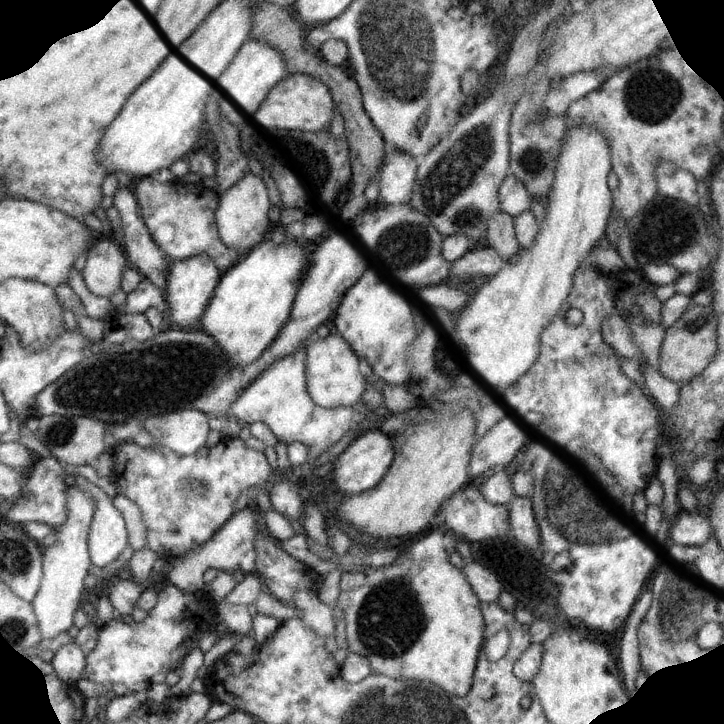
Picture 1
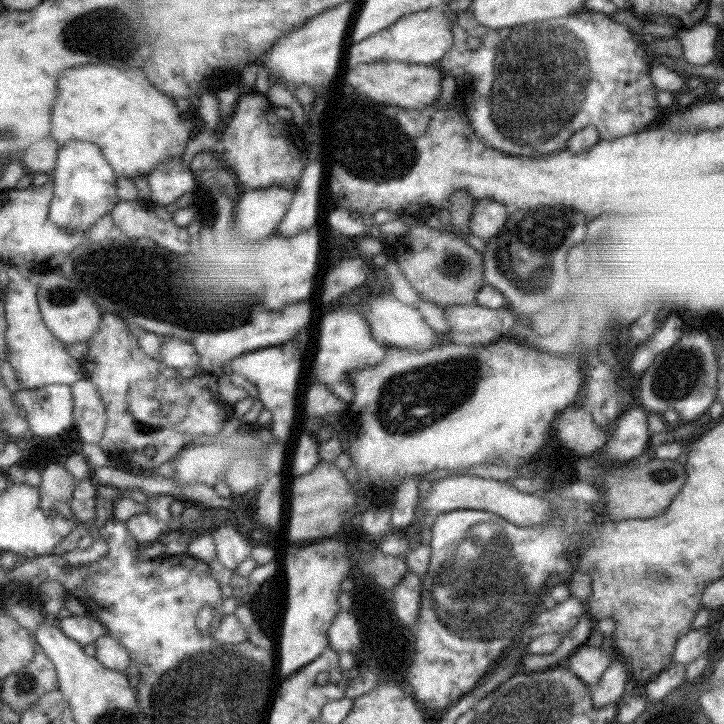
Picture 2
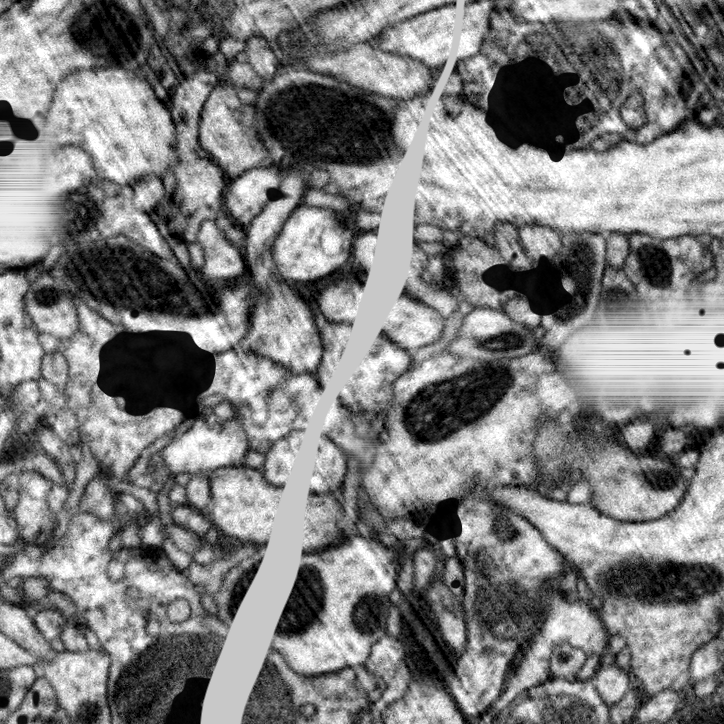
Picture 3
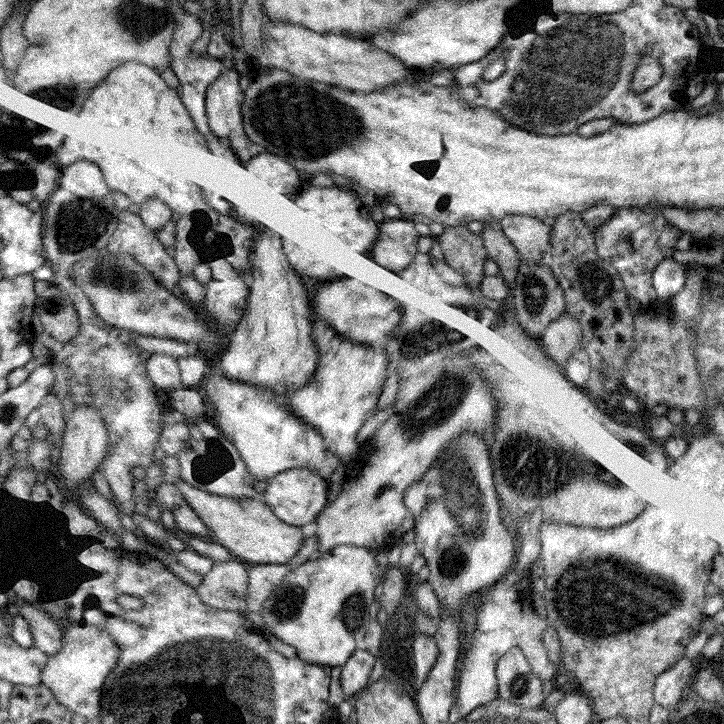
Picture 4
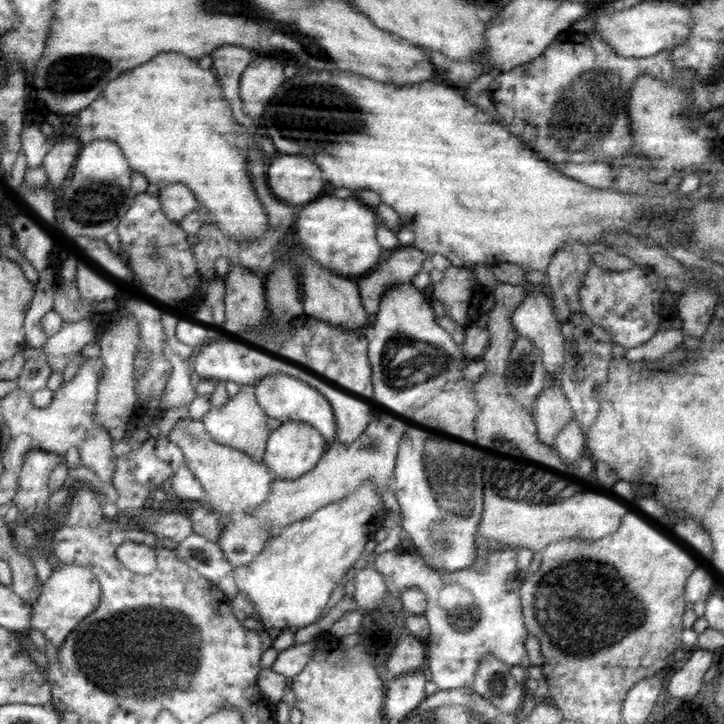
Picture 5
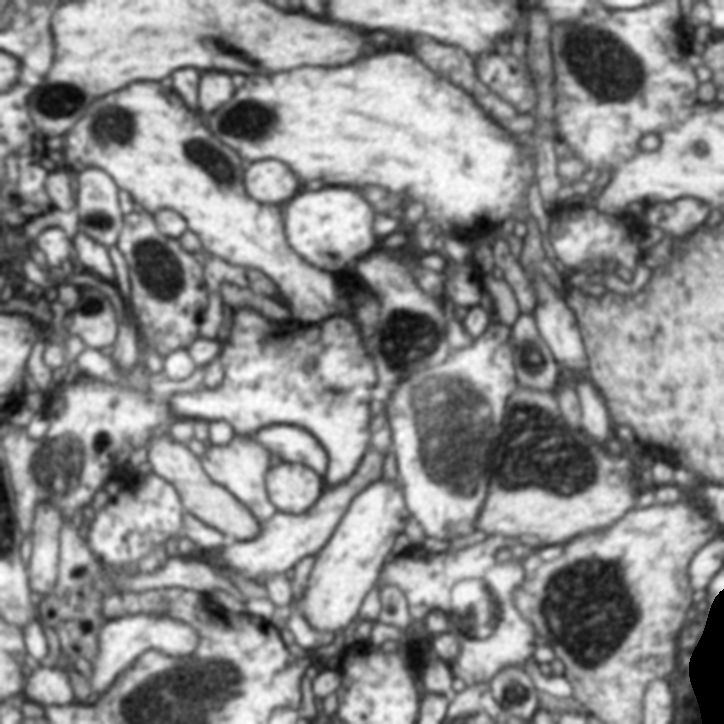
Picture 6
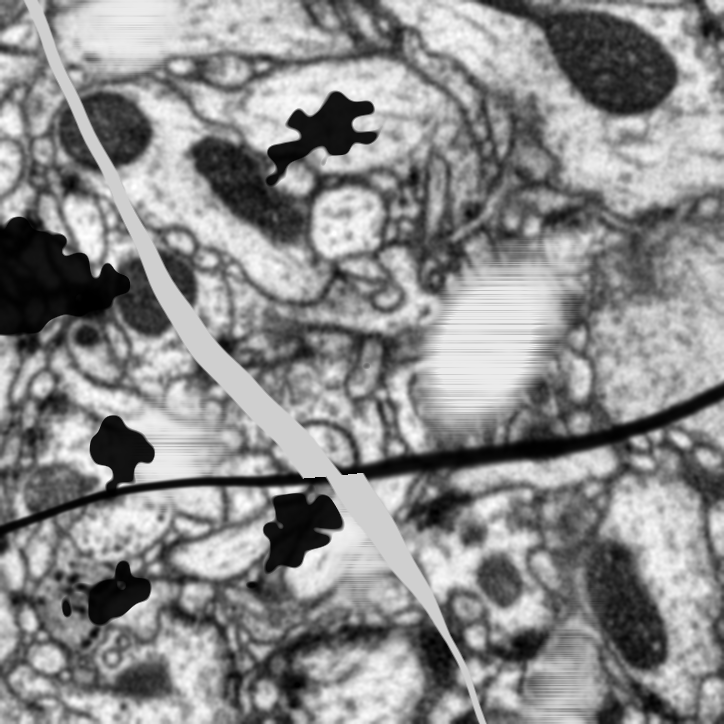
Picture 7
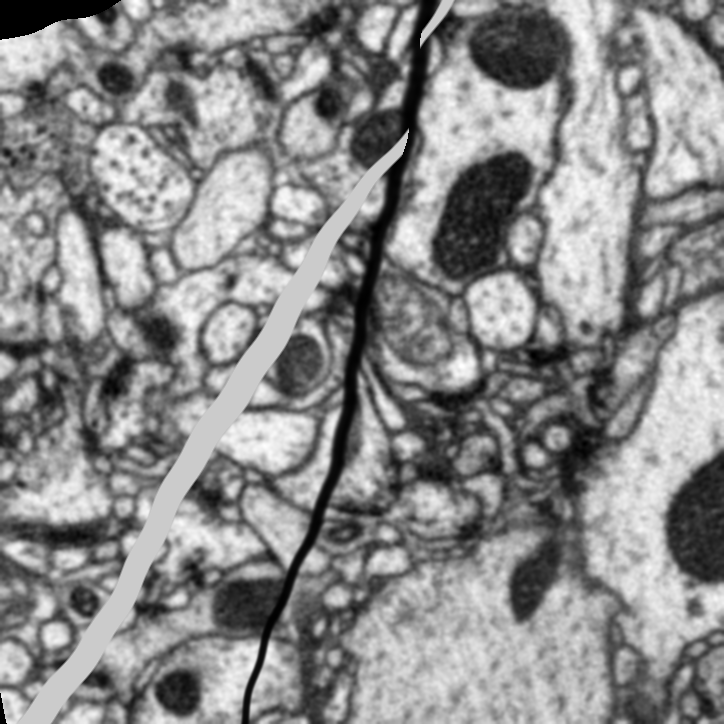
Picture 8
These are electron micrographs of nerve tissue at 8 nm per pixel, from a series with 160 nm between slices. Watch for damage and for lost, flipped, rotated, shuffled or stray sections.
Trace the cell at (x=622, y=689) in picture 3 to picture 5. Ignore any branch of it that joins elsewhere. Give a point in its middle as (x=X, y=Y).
(x=546, y=720)

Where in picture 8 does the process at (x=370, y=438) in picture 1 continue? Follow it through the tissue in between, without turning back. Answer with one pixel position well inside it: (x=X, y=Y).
(x=224, y=336)

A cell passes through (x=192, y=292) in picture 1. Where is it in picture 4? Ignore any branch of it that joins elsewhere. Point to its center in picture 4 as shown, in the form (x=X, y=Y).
(x=269, y=177)

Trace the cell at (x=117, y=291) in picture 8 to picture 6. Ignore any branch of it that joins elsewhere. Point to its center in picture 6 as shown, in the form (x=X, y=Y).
(x=286, y=539)

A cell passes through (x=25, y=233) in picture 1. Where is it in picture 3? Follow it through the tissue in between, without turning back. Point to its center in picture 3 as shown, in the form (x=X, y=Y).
(x=110, y=113)

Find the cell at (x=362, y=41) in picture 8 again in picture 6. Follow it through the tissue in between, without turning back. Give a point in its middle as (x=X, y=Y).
(x=53, y=242)

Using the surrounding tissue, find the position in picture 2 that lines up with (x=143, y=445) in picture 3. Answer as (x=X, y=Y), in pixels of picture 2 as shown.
(x=172, y=451)

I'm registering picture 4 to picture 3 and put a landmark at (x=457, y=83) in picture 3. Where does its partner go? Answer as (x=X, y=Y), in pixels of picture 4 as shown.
(x=454, y=88)

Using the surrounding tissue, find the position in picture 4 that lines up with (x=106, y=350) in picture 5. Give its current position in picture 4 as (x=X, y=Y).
(x=76, y=388)

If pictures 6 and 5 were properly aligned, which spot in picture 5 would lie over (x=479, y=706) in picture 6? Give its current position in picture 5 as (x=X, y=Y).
(x=452, y=706)

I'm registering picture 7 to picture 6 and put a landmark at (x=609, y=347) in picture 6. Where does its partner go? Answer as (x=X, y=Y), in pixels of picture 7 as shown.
(x=614, y=358)

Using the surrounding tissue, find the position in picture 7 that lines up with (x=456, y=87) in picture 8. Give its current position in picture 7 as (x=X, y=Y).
(x=135, y=189)

